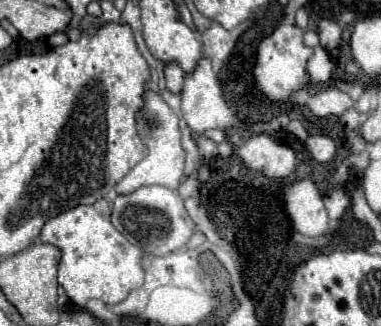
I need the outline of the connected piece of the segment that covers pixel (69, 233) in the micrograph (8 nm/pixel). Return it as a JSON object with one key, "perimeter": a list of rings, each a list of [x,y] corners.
{"perimeter":[[[104,198],[92,206],[76,206],[50,218],[40,232],[40,242],[60,248],[62,258],[58,284],[80,308],[92,298],[102,300],[104,304],[118,304],[132,288],[140,288],[144,282],[142,250],[130,244],[112,226],[110,204]]]}

